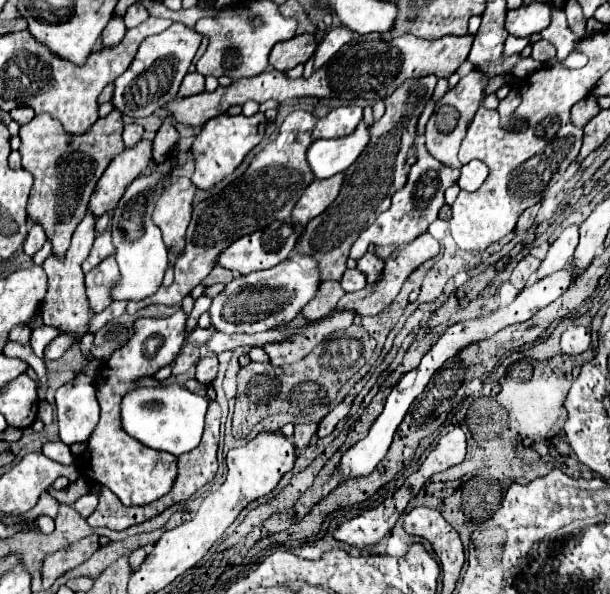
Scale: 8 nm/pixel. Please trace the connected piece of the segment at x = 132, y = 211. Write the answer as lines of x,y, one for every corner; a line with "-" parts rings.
176,144
164,162
150,160
148,168
150,174
140,174
124,192
120,198
116,210
114,210
114,220
110,222
112,230
112,240
116,242
116,262
120,266
120,282
112,290
112,300
140,300
150,296
152,292
158,290
164,278
164,270
168,266
168,248
162,242
162,232
160,228
152,222
152,212
162,196
162,188
168,188
172,184
172,174
178,168
178,154
180,154
180,144

